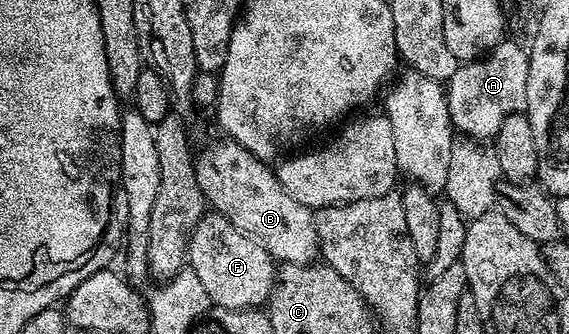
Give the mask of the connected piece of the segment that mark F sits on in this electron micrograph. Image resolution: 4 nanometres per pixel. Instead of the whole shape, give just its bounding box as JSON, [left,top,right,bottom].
[188,211,276,308]

